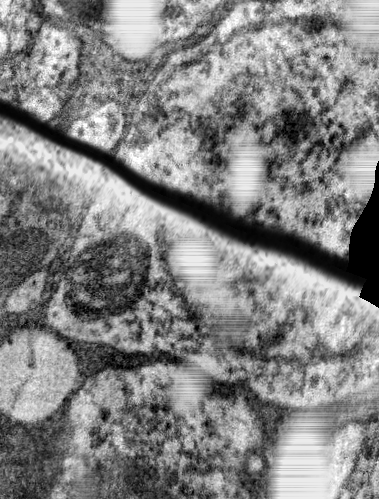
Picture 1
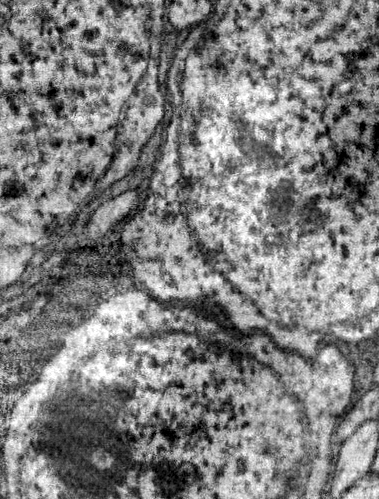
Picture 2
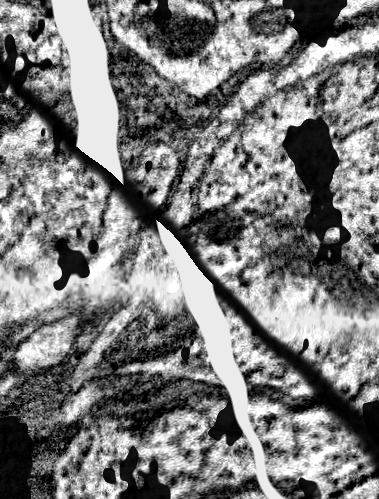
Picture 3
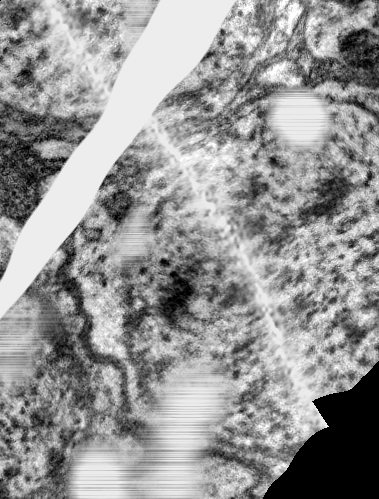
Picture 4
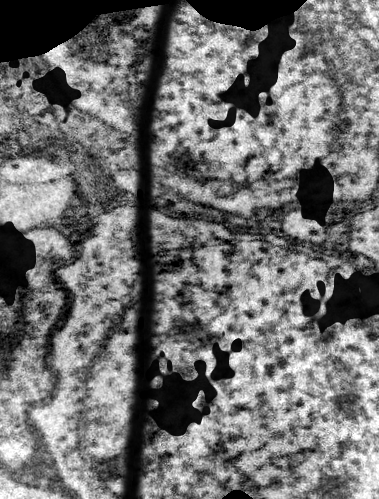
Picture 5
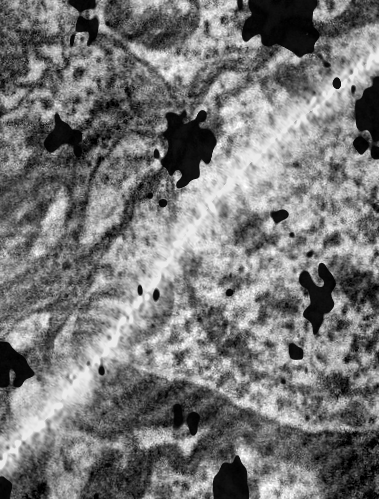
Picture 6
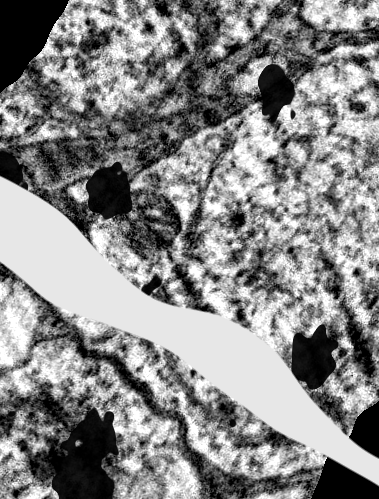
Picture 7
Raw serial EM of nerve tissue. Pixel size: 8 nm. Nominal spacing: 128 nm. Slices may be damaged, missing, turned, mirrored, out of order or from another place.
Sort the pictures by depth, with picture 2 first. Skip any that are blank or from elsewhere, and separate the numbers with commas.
2, 4, 5, 7, 1, 6, 3

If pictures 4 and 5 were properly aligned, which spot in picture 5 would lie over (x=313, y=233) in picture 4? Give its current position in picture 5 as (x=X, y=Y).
(x=253, y=377)

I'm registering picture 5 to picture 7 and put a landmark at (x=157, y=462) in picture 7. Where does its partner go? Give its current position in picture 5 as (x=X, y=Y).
(x=8, y=401)

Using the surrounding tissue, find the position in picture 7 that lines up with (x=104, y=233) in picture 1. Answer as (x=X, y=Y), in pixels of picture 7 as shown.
(x=154, y=189)

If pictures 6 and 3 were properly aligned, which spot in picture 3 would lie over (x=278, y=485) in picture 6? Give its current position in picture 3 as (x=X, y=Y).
(x=359, y=472)

